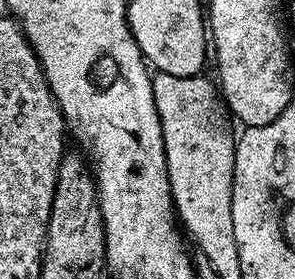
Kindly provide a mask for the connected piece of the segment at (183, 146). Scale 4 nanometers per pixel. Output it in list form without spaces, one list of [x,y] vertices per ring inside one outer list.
[[[156,72],[152,78],[152,94],[163,127],[168,182],[178,220],[203,257],[214,263],[235,263],[238,248],[231,216],[231,195],[236,142],[223,125],[216,86],[205,75],[185,77]]]

